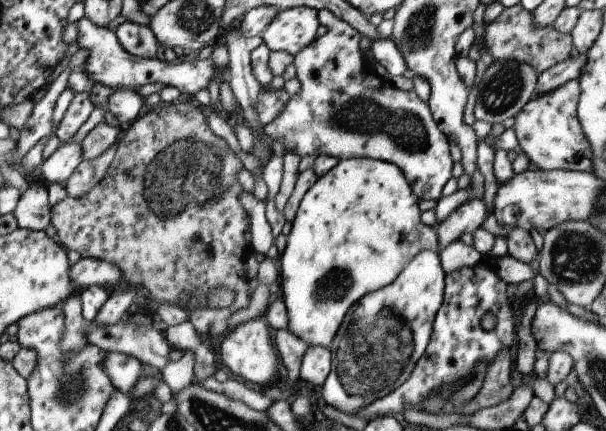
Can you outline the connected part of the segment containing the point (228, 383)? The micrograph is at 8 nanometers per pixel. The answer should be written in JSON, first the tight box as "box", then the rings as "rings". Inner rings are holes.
{"box":[197,375,274,412],"rings":[[[210,375],[210,377],[202,379],[202,381],[197,381],[197,385],[209,391],[222,393],[230,400],[234,399],[234,402],[240,401],[240,403],[248,405],[250,409],[258,411],[265,412],[274,403],[272,399],[260,395],[260,391],[254,391],[254,389],[250,389],[248,384],[240,383],[236,379],[227,379],[224,383],[218,383],[213,378],[213,375]]]}

